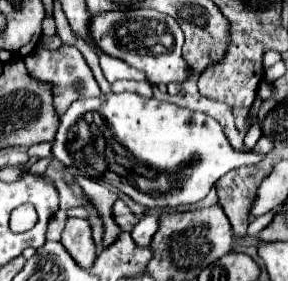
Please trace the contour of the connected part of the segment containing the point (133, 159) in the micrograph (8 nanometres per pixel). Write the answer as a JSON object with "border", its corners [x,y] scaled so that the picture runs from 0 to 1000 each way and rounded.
{"border":[[[365,331],[323,352],[267,352],[233,388],[233,402],[212,409],[212,445],[184,502],[184,559],[205,566],[226,594],[253,594],[253,559],[267,601],[316,601],[330,587],[337,616],[378,616],[378,651],[483,730],[615,737],[698,715],[726,687],[740,651],[753,651],[753,637],[788,609],[844,587],[889,587],[920,552],[885,537],[816,537],[795,516],[767,445],[726,409],[670,402],[538,345],[510,352],[476,331]]]}

